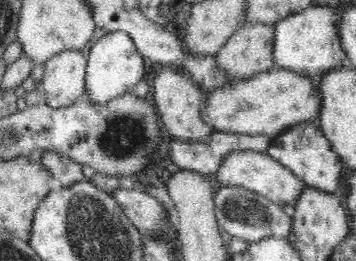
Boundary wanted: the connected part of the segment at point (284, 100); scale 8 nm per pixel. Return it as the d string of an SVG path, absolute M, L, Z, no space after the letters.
M275 66L273 69L257 74L251 79L235 81L223 90L206 91L206 103L202 108L205 122L210 124L217 132L248 134L249 136L276 137L290 127L305 121L317 121L321 112L322 96L320 93L321 78L303 75L288 68Z

